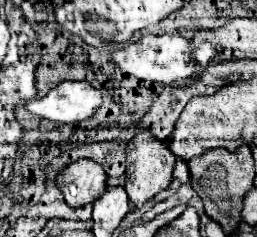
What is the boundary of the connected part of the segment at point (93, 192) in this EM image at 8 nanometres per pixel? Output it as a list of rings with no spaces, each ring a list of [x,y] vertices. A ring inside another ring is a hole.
[[[80,158],[60,170],[56,186],[64,194],[66,204],[78,208],[84,204],[92,204],[104,192],[106,178],[108,176],[98,162]]]

